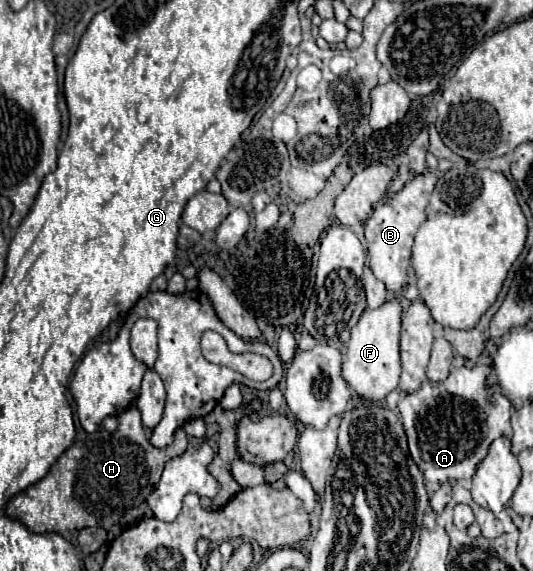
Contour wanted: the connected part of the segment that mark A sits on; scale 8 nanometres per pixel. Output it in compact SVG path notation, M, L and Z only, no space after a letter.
M459 367L441 383L423 383L417 393L409 393L399 401L399 415L409 439L413 461L431 483L455 483L457 479L471 479L479 461L497 437L511 437L511 403L501 393L485 389L491 367Z

